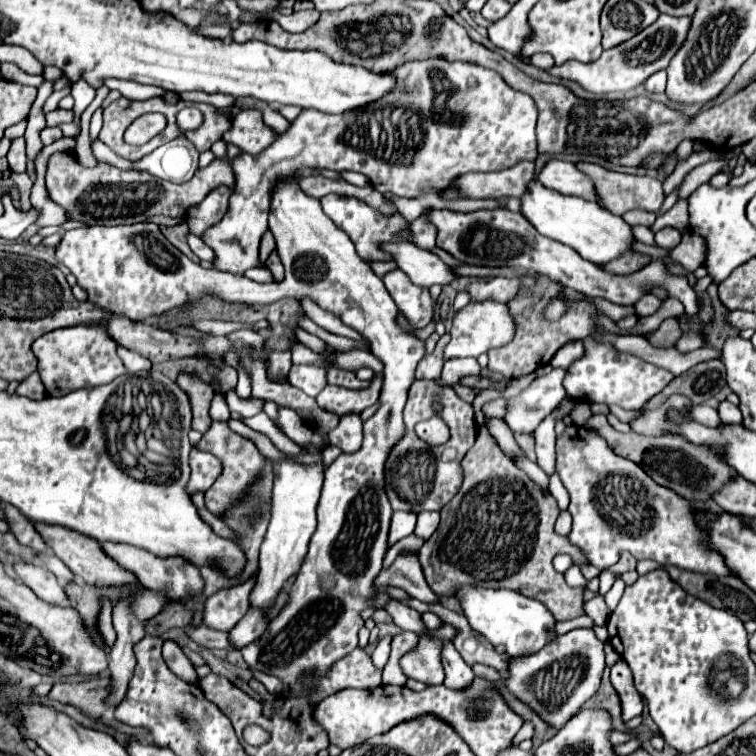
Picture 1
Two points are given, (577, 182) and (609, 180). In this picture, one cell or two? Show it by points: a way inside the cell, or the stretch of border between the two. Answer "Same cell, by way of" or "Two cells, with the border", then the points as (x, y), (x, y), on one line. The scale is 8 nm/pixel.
Two cells, with the border (576, 164), (583, 173), (589, 174), (589, 177), (592, 177), (596, 190), (600, 194), (599, 203)

